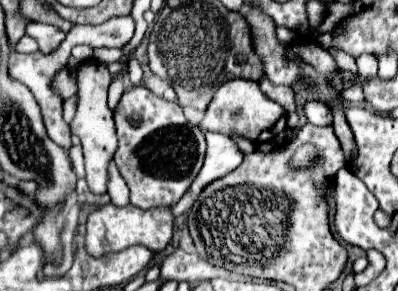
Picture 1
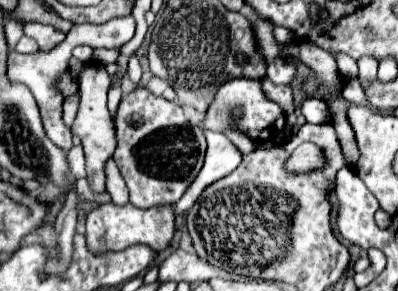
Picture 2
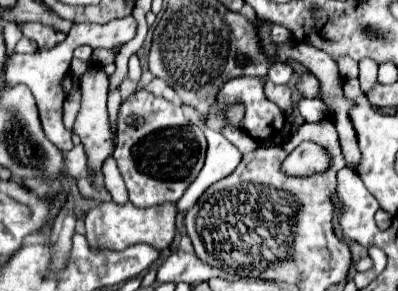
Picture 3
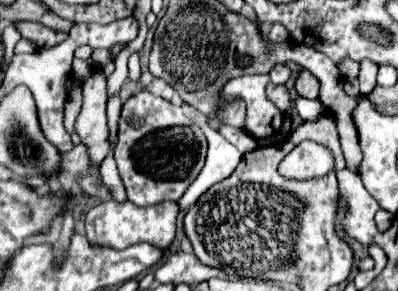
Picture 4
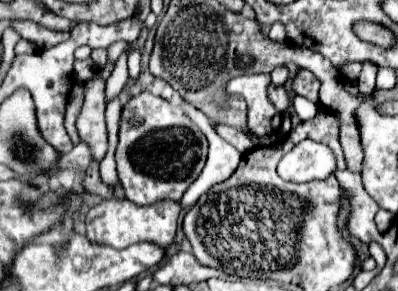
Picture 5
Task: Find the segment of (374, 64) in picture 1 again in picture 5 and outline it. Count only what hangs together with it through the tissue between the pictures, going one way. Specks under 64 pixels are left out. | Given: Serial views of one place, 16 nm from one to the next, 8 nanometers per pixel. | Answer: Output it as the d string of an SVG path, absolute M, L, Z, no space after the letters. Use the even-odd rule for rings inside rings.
M364 62L364 70L362 70L360 78L358 78L358 82L360 82L360 94L358 96L360 98L366 98L366 94L372 92L374 80L376 80L376 66L372 66L370 62Z

